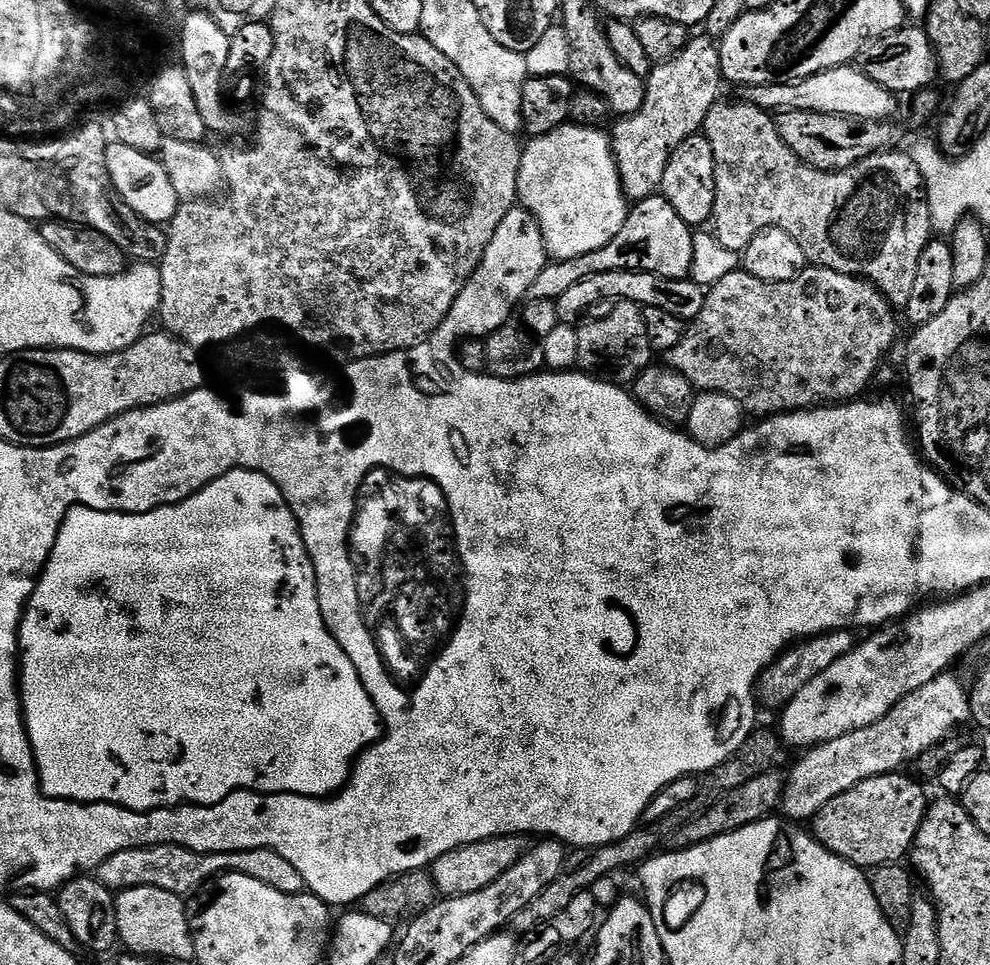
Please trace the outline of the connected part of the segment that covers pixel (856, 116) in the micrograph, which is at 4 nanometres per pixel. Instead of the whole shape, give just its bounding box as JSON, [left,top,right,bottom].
[738,64,897,122]

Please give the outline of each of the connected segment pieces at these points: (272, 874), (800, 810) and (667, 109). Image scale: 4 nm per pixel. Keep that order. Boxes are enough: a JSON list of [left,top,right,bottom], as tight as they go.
[[94,844,305,898],[779,674,972,822],[611,35,721,201]]

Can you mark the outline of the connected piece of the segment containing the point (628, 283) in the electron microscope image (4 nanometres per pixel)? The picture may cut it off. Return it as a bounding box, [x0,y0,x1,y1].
[555,270,705,325]

